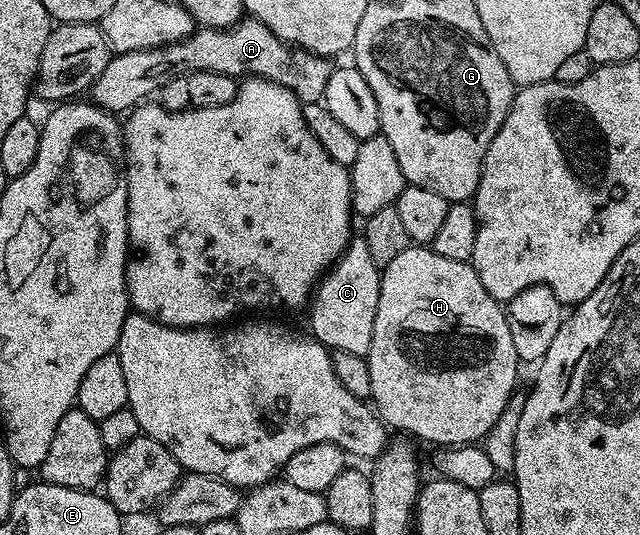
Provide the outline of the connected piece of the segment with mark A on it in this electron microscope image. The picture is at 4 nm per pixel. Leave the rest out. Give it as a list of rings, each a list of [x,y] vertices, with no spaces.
[[[252,17],[242,18],[232,27],[198,26],[185,39],[155,49],[135,49],[135,53],[113,55],[107,69],[97,75],[91,88],[92,102],[104,111],[125,113],[142,101],[156,96],[167,81],[188,71],[210,71],[234,77],[256,77],[283,85],[301,103],[319,103],[325,98],[334,64],[326,56],[283,42],[267,25]]]

